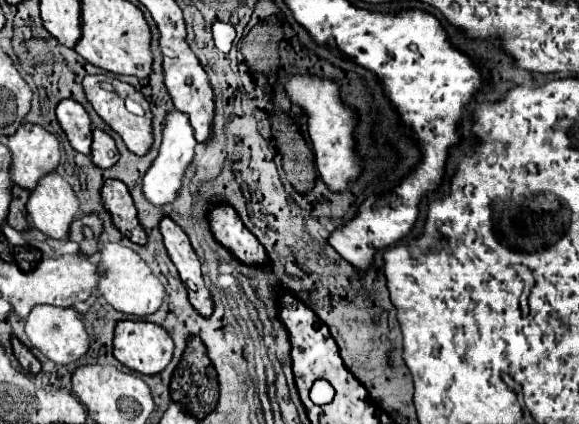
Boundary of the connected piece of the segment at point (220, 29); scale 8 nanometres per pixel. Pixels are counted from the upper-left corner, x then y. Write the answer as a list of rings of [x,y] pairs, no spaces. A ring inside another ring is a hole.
[[[214,23],[212,25],[212,33],[214,33],[214,45],[222,51],[222,53],[230,53],[232,49],[232,41],[236,37],[236,31],[230,23]]]

